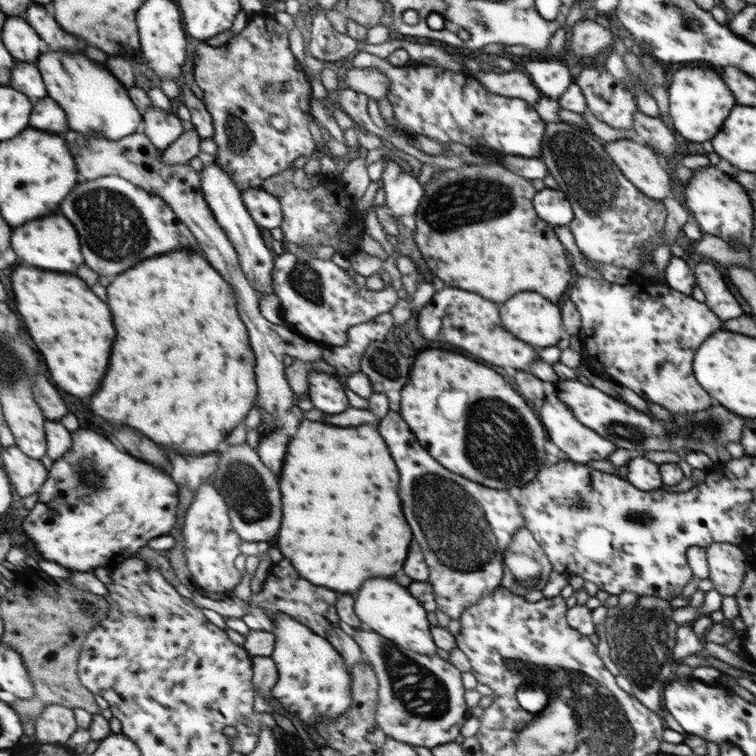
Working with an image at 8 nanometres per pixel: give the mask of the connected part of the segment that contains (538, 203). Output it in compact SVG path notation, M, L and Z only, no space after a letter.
M544 187L535 194L533 207L543 222L551 226L569 225L574 218L573 207L570 201L559 189Z

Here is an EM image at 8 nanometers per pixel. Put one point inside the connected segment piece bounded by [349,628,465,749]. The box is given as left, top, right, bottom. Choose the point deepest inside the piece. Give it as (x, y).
(420, 698)

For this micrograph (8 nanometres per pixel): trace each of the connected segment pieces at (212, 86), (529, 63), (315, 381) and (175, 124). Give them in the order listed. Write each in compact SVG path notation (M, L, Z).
M249 16L241 31L234 34L225 44L213 48L205 41L196 47L195 81L204 90L207 110L214 119L214 142L218 146L217 162L233 179L239 190L260 188L263 181L291 168L297 156L309 156L315 144L309 136L309 84L287 48L287 30L272 18Z
M536 58L527 60L524 67L541 96L547 96L551 100L557 101L572 82L567 68L559 61L543 62Z
M315 370L311 371L307 398L313 404L313 408L328 415L342 413L349 406L341 384L333 376Z
M151 106L142 116L142 130L159 150L166 151L186 131L183 129L184 122L171 114L171 111Z

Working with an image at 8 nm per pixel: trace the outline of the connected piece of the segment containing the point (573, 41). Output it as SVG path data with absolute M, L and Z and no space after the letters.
M593 19L580 20L570 29L569 50L576 56L593 58L613 42L611 34L605 28L601 28L601 25L595 24Z

